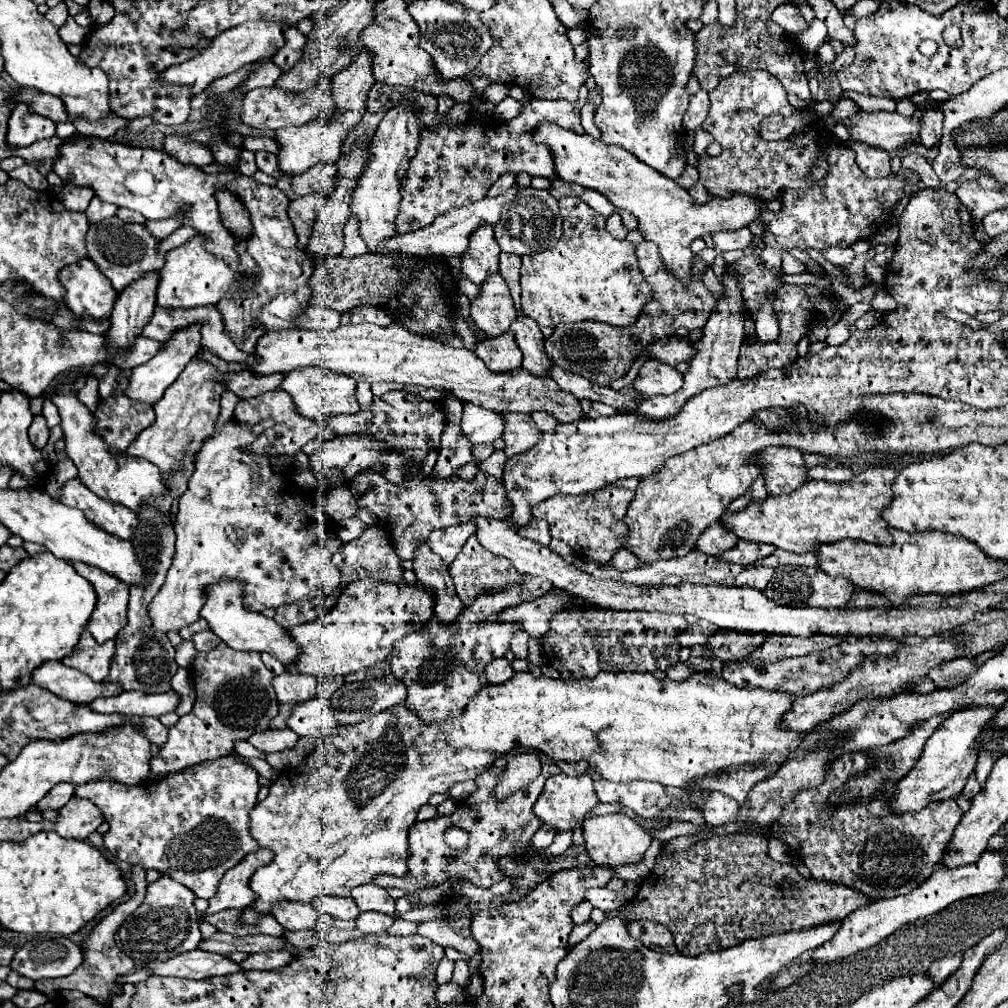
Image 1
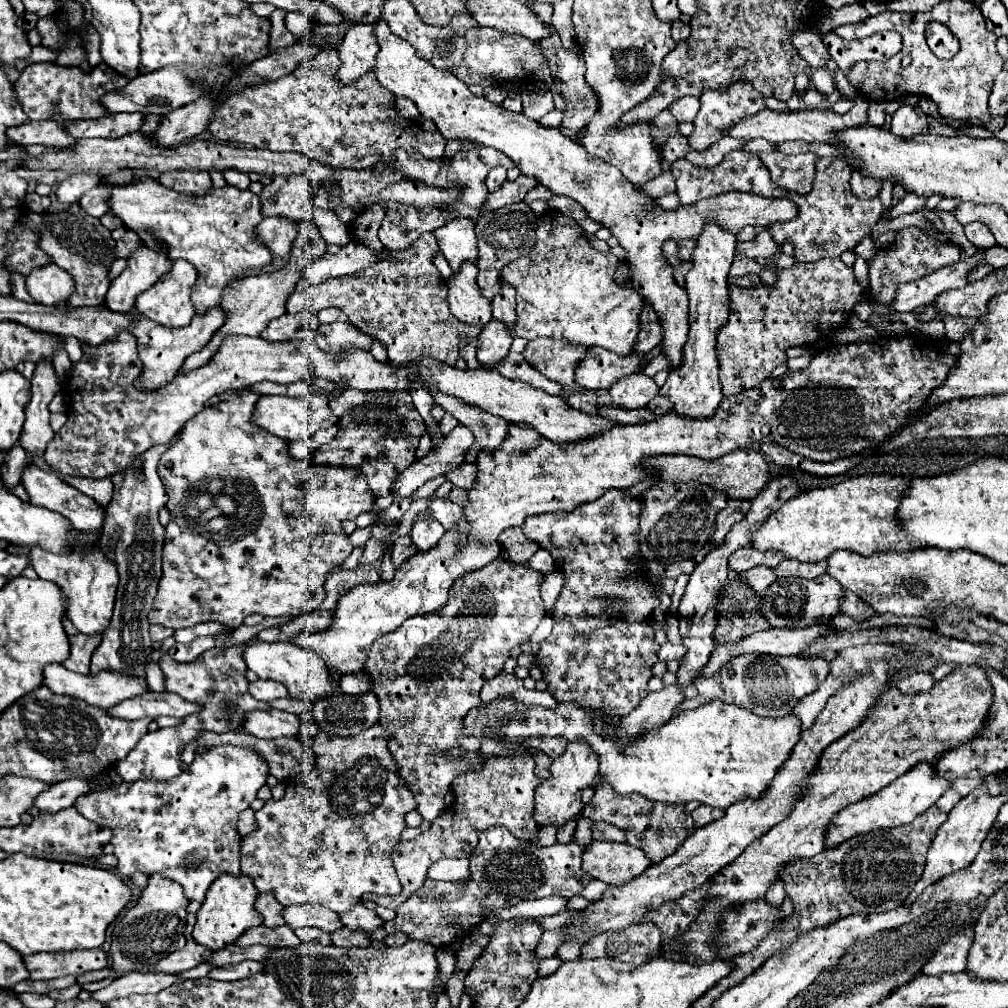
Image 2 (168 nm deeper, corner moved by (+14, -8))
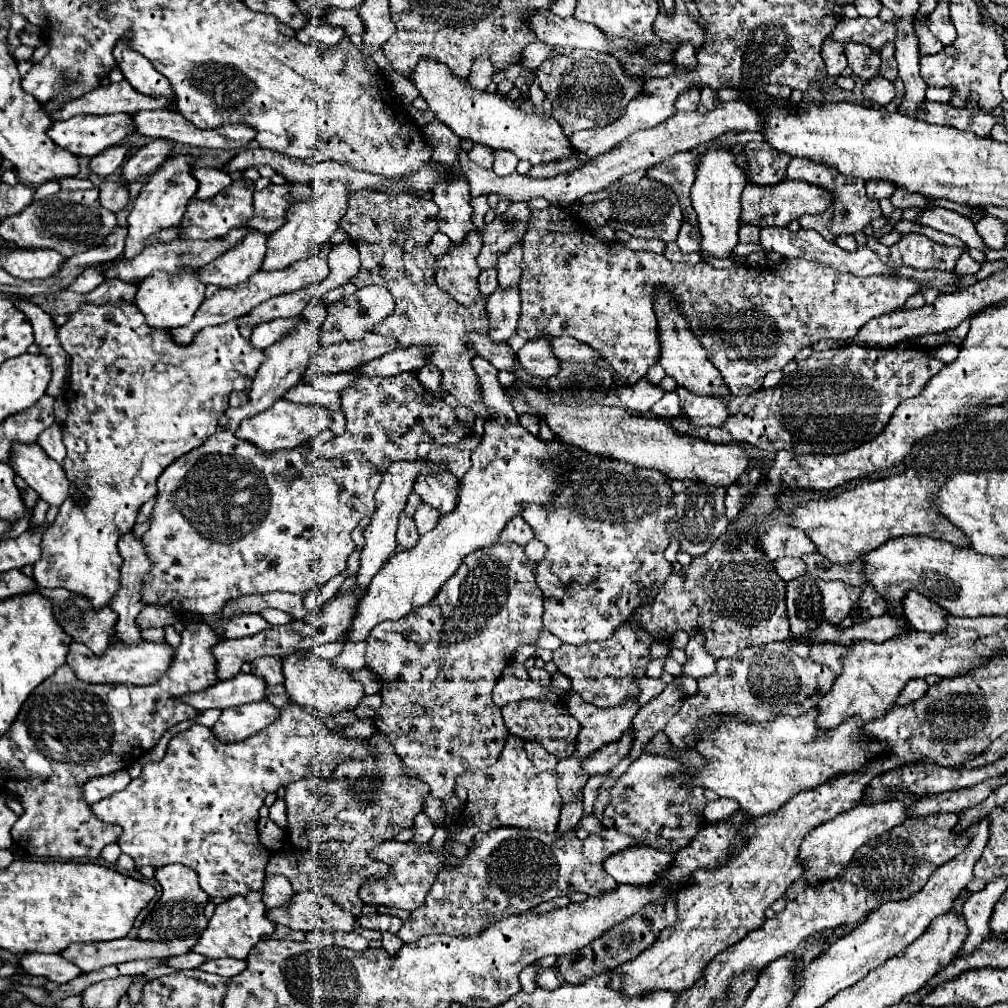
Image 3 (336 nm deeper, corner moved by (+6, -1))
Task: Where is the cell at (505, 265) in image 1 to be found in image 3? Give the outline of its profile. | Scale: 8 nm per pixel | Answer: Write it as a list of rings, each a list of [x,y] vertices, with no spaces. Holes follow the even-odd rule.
[[[485,269],[483,275],[479,277],[479,289],[481,289],[481,293],[485,297],[489,297],[491,293],[495,293],[497,287],[499,287],[497,285],[497,271],[495,269]]]

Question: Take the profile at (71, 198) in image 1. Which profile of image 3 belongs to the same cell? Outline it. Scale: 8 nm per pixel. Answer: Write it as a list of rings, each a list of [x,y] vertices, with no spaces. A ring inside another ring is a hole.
[[[123,145],[105,149],[103,153],[99,153],[91,159],[91,173],[95,173],[97,177],[107,177],[107,175],[115,173],[123,165],[125,155],[127,155],[127,147],[123,147]]]

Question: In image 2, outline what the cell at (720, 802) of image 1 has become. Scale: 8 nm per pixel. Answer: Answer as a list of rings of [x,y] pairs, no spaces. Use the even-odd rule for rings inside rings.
[[[699,806],[695,812],[691,812],[697,828],[701,828],[701,826],[705,826],[705,824],[721,818],[723,814],[725,814],[725,810],[721,810],[721,808],[709,808],[709,806]]]

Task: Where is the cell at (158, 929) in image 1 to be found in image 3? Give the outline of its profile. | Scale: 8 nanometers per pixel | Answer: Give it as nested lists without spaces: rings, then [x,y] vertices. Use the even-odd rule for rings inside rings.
[[[175,863],[175,865],[165,865],[165,867],[155,869],[155,879],[161,885],[161,897],[155,903],[155,907],[149,911],[149,915],[143,919],[137,939],[167,943],[179,937],[199,935],[207,925],[207,919],[203,915],[203,907],[207,905],[207,895],[199,887],[197,873],[193,873],[193,869],[185,865]]]

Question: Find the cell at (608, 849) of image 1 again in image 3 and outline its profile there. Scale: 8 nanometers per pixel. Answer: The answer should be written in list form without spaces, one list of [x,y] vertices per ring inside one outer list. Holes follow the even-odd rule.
[[[627,847],[621,853],[613,853],[605,863],[603,869],[617,881],[617,883],[631,883],[631,885],[647,885],[653,883],[673,861],[671,853],[661,853],[653,847]]]

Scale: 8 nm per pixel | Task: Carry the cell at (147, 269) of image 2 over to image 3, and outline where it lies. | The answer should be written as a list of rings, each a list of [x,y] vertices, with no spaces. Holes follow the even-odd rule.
[[[175,155],[173,159],[167,159],[157,173],[153,173],[147,181],[147,185],[143,187],[141,195],[135,199],[131,215],[127,217],[129,221],[129,233],[127,233],[127,241],[125,241],[125,251],[123,255],[127,259],[137,257],[149,243],[149,237],[155,235],[157,231],[165,231],[165,229],[175,229],[181,225],[183,213],[187,209],[189,199],[195,195],[197,189],[197,181],[191,175],[191,157],[189,155]]]

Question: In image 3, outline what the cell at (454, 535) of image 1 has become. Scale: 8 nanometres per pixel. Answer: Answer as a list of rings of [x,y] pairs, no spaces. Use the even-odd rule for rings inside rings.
[[[421,503],[421,505],[417,507],[415,515],[413,515],[413,521],[415,521],[415,525],[417,525],[419,535],[425,535],[427,531],[431,531],[431,529],[437,525],[439,517],[441,517],[441,515],[437,513],[437,509],[433,509],[433,507]]]

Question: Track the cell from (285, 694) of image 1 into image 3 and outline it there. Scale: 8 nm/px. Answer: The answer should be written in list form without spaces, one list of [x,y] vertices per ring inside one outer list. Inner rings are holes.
[[[259,657],[251,663],[251,673],[261,677],[267,685],[283,685],[285,677],[281,671],[281,659],[279,657]]]

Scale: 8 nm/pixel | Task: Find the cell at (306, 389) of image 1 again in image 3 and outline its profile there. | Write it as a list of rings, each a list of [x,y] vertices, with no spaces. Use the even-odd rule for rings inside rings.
[[[279,399],[269,409],[265,409],[263,413],[257,413],[257,415],[245,419],[241,423],[237,435],[241,439],[257,443],[257,447],[261,447],[267,453],[273,453],[277,449],[291,449],[295,445],[301,445],[303,441],[309,441],[319,431],[329,429],[331,425],[333,425],[333,419],[325,409],[313,407],[313,405],[303,405],[303,403],[293,403],[287,399]]]

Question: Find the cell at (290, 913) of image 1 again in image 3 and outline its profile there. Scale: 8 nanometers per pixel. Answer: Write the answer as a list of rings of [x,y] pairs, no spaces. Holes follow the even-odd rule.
[[[265,877],[265,885],[263,885],[263,903],[267,909],[279,907],[279,905],[287,905],[287,901],[291,901],[293,897],[293,889],[291,883],[287,881],[287,877]]]

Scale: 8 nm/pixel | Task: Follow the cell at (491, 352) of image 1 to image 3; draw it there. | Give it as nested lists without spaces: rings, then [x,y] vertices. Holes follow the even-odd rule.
[[[497,289],[487,297],[487,313],[489,313],[489,337],[495,343],[509,341],[517,333],[519,319],[519,289]]]

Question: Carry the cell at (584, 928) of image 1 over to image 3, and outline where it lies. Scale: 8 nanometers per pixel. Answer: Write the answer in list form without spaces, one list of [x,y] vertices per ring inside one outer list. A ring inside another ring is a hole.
[[[553,965],[553,967],[545,967],[539,971],[537,975],[537,983],[543,987],[543,989],[555,989],[557,985],[561,985],[561,971]],[[551,985],[551,987],[549,987]]]

